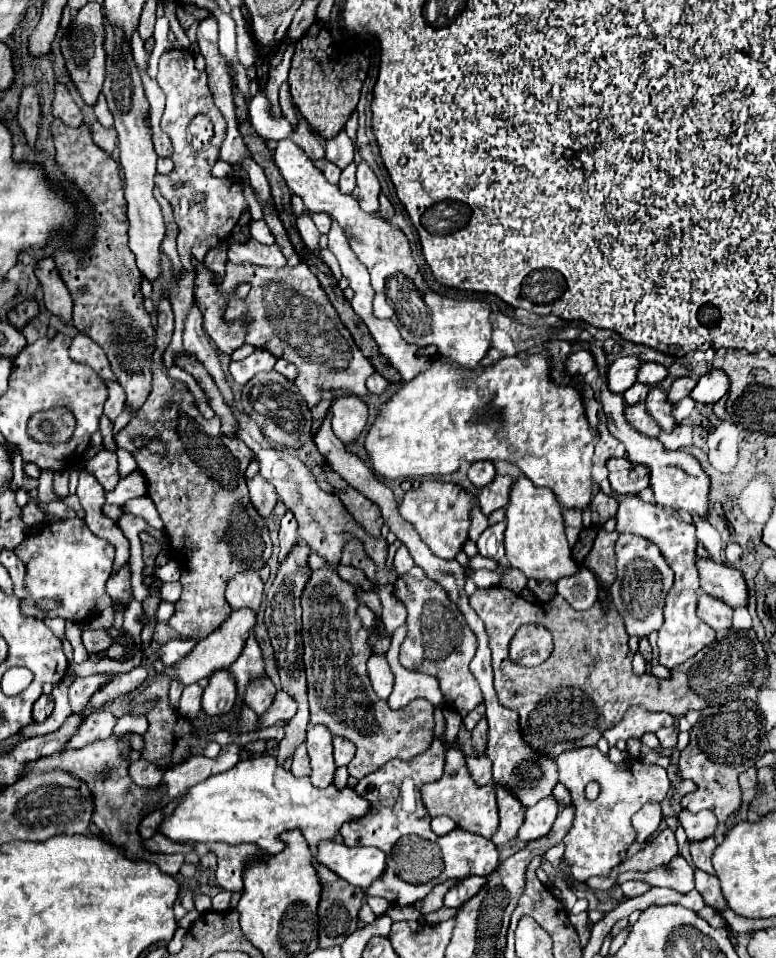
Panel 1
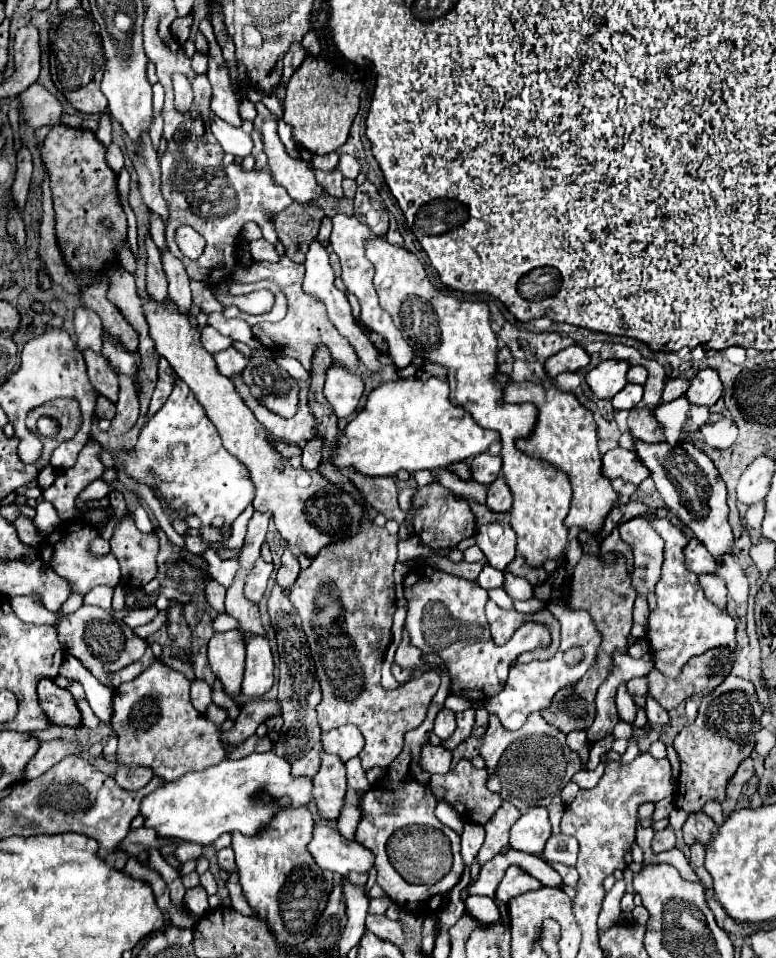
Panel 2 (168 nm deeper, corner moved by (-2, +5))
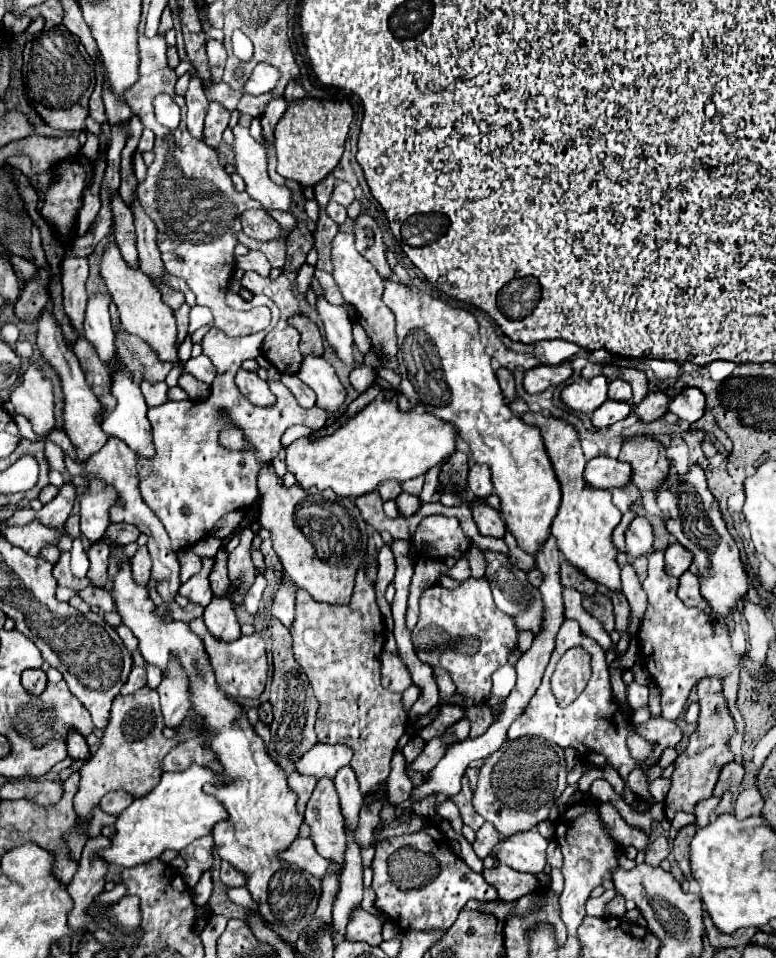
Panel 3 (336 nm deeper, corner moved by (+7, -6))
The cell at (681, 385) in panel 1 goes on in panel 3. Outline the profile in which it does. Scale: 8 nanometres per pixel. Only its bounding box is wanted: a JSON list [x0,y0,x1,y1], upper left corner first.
[634,392,670,424]

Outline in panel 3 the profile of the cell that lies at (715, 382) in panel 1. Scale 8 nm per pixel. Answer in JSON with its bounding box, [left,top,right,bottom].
[670,388,706,424]

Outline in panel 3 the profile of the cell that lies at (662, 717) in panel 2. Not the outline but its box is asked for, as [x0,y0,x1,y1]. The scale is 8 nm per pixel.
[626,682,648,710]

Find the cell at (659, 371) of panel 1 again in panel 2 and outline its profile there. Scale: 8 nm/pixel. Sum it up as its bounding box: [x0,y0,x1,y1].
[627,365,647,385]

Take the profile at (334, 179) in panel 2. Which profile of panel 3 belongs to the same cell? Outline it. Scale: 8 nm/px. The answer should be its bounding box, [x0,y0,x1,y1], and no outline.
[314,208,338,274]

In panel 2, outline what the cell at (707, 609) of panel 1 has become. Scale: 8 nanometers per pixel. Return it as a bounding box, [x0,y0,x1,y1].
[699,575,727,609]

